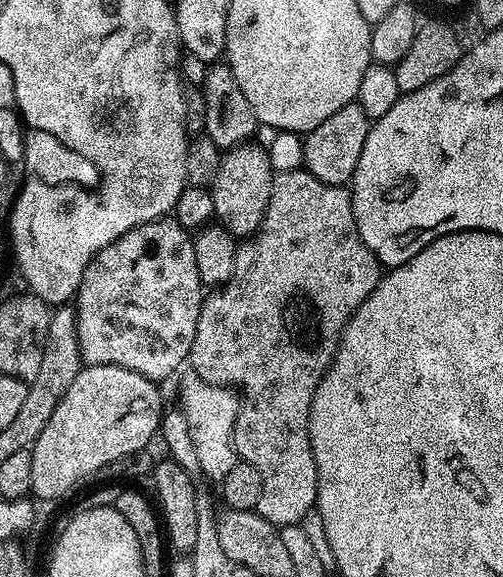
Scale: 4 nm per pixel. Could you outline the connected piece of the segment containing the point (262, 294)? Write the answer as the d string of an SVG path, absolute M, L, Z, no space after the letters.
M306 169L276 174L271 180L269 205L263 214L258 230L250 237L244 238L235 248L233 271L226 283L206 296L201 309L201 317L197 317L197 333L193 337L189 367L196 375L200 375L207 383L232 385L241 392L241 408L235 422L235 454L242 462L253 465L257 473L261 473L261 501L257 501L255 511L265 521L277 528L288 527L294 523L302 524L305 513L315 507L317 497L317 465L313 461L313 449L309 437L309 409L313 405L313 393L321 381L321 377L329 369L333 357L339 348L339 339L343 330L351 320L351 315L373 293L381 278L379 258L361 241L357 233L357 221L353 217L351 193L346 186L334 187L325 181L317 181Z

